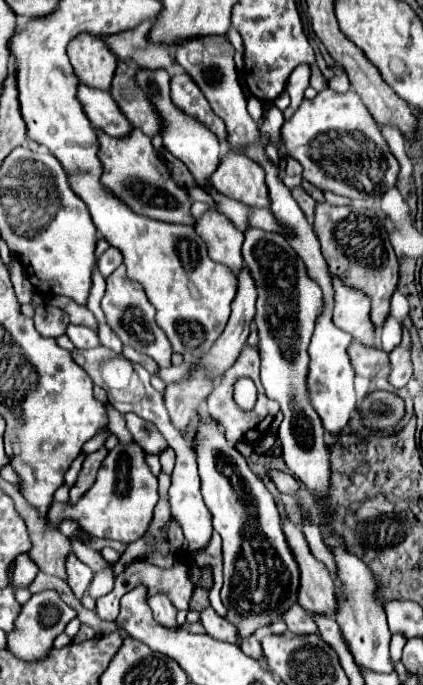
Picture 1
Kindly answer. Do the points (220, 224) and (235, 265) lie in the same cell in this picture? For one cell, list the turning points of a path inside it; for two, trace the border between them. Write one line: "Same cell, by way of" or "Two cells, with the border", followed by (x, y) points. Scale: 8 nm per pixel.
Same cell, by way of (233, 245)

